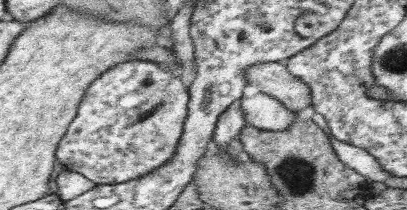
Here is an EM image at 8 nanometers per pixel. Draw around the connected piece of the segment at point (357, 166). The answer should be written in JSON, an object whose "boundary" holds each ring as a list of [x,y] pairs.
{"boundary":[[[332,134],[328,135],[328,142],[336,159],[346,166],[345,168],[350,168],[360,176],[366,176],[369,182],[384,182],[390,178],[390,174],[383,171],[374,156],[366,150],[340,142]]]}

